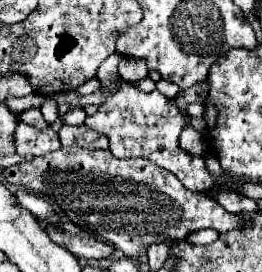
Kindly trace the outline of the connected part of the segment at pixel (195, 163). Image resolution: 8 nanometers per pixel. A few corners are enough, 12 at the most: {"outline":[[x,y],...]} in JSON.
{"outline":[[131,82],[85,124],[117,158],[145,158],[191,192],[241,182],[179,146],[175,100]]}

